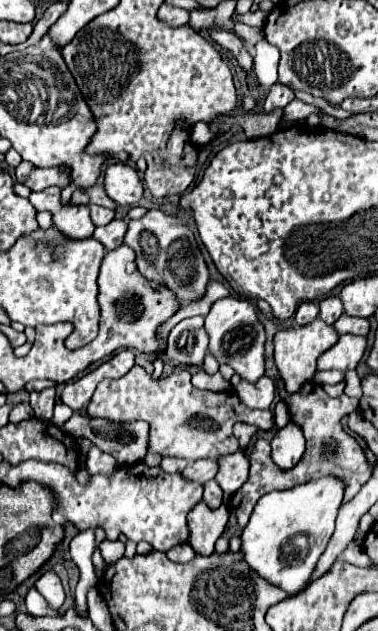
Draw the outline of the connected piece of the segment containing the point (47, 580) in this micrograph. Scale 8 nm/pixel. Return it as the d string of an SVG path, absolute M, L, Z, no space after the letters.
M52 569L44 571L34 587L48 601L48 605L52 609L58 609L64 603L64 589L62 589L62 583L60 583L60 577L56 575L56 571L52 571Z

